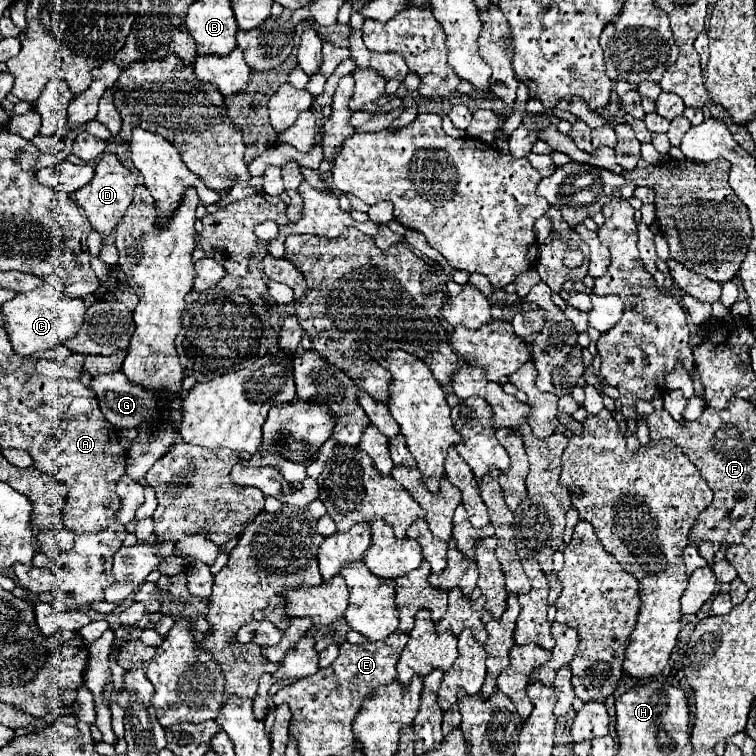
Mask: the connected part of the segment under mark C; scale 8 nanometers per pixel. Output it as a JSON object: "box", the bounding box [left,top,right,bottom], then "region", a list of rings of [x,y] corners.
{"box":[3,276,85,356],"region":[[[47,276],[43,284],[31,292],[17,294],[13,300],[3,304],[5,314],[5,330],[9,332],[9,340],[13,350],[19,356],[31,356],[49,348],[63,344],[65,340],[77,336],[85,316],[85,304],[81,298],[65,296],[65,284],[61,278]]]}

